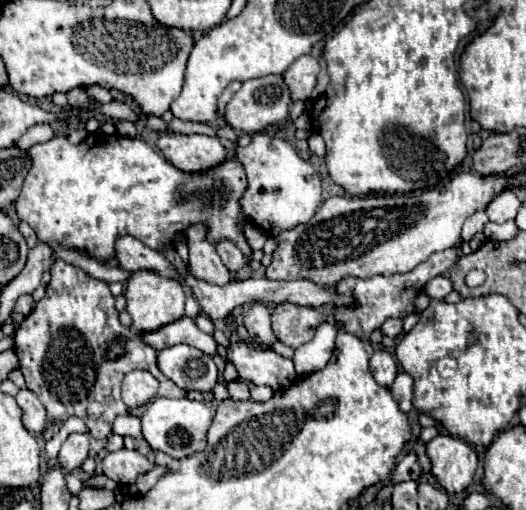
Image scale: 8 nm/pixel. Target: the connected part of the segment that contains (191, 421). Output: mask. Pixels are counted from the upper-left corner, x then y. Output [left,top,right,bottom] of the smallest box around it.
[142,397,212,459]

